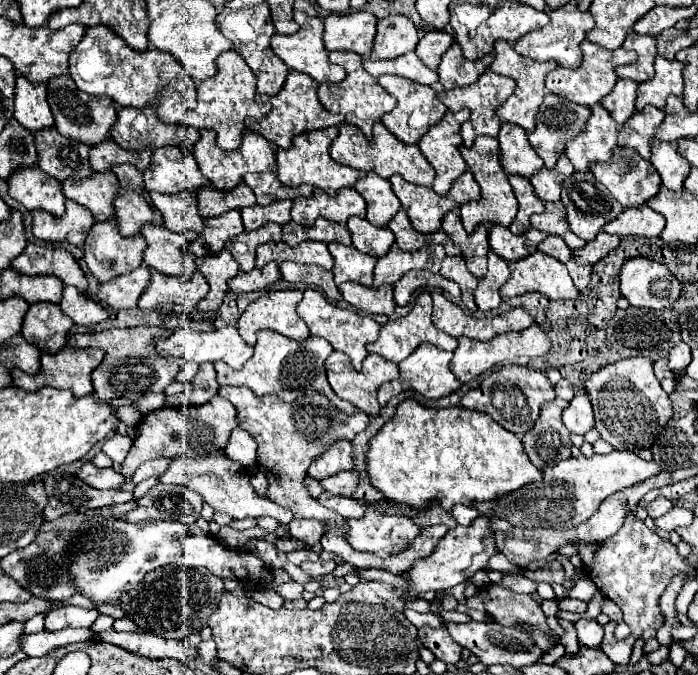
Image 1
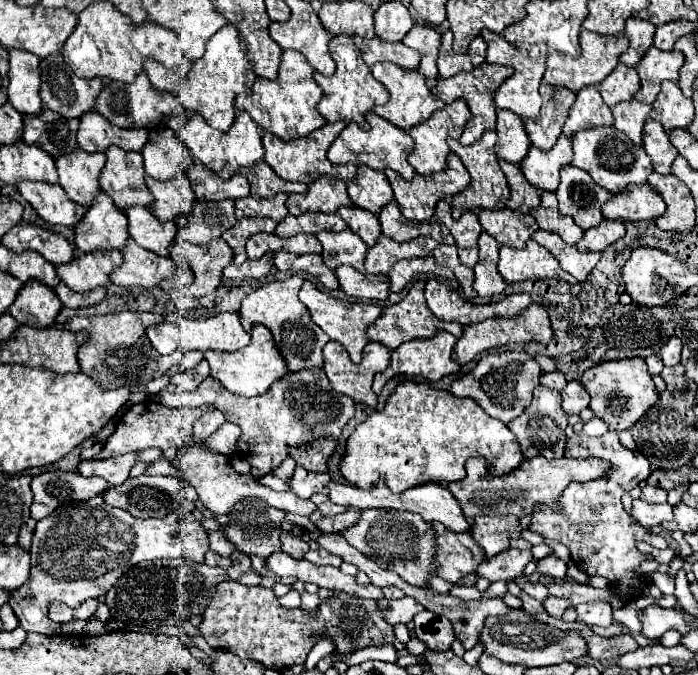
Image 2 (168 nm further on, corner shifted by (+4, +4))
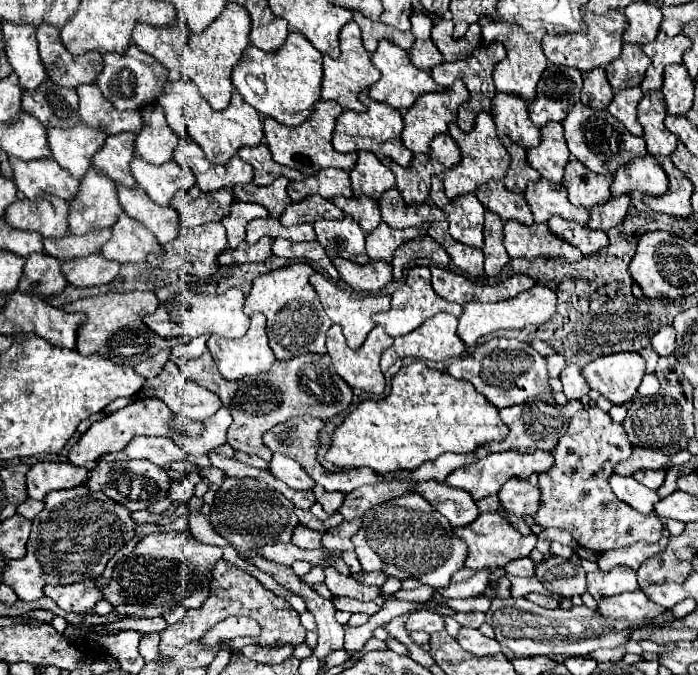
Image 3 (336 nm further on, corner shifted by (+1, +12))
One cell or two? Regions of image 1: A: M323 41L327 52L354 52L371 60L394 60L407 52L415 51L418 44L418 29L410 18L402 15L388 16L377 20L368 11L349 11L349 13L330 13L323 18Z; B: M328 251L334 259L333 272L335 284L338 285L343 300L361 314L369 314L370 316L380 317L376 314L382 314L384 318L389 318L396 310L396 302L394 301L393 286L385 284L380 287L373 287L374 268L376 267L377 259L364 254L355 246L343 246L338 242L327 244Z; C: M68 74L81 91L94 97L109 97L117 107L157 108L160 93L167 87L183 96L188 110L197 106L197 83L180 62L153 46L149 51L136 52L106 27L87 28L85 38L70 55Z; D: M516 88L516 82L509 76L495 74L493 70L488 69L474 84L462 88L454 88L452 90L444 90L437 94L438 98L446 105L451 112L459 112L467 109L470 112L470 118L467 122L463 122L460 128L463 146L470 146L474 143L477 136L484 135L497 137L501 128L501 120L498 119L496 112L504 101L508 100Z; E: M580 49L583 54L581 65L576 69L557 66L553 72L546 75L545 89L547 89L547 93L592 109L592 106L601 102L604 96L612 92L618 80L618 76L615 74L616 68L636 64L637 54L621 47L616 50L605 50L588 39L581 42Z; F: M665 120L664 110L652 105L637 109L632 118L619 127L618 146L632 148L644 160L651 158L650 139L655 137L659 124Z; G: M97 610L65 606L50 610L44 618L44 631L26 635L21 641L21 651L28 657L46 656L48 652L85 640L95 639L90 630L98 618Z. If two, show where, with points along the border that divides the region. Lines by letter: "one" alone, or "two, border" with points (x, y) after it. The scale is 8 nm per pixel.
A: two, border (378, 20), (373, 38), (369, 56)
B: two, border (338, 286), (343, 281), (356, 281), (372, 287)
C: one
D: one
E: one
F: one
G: two, border (89, 629), (87, 627), (67, 627), (53, 631), (44, 631)

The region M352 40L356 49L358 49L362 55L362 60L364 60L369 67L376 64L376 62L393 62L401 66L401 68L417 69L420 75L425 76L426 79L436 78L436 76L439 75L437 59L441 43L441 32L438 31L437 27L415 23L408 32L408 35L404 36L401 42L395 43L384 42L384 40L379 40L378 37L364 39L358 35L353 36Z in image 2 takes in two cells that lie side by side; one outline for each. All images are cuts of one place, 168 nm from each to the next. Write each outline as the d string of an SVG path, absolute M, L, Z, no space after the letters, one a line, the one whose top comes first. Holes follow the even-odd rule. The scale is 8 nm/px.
M415 23L401 42L418 52L421 60L417 70L420 75L425 76L426 79L436 78L439 75L437 59L441 43L441 32L438 31L437 27Z
M358 35L352 37L362 60L371 67L376 62L393 62L401 68L416 70L420 64L420 56L416 50L404 45L403 42L389 43L378 37L364 39Z

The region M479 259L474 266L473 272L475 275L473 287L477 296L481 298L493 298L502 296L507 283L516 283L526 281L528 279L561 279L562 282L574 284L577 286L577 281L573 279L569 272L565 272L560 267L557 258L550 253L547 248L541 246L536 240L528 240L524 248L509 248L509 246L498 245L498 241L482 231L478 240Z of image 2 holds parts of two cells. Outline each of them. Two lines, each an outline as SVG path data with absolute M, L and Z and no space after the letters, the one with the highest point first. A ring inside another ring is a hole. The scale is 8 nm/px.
M482 231L478 240L479 259L474 266L475 275L473 287L477 296L481 298L493 298L502 296L506 288L506 281L498 273L499 251L498 241Z
M528 240L526 246L520 249L502 246L497 267L506 283L528 279L561 279L577 286L577 281L560 267L557 258L536 240Z

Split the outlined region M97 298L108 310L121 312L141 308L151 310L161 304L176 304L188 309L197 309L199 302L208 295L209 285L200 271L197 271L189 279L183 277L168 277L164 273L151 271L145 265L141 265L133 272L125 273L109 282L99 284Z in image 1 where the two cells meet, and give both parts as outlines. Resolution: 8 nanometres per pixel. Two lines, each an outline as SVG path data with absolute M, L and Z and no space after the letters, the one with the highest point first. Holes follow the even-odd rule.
M141 265L133 272L100 283L97 298L111 311L136 309L138 300L145 288L148 288L151 278L151 269Z
M151 271L149 286L138 300L137 308L151 310L161 304L176 304L188 309L197 309L199 302L208 295L209 285L200 271L189 279L168 277Z

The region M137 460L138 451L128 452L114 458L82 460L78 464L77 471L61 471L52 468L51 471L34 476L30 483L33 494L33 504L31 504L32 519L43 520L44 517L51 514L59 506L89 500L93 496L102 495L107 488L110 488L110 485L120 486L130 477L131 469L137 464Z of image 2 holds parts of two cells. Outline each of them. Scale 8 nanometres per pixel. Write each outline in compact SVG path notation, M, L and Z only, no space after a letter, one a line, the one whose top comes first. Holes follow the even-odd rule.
M138 451L108 459L82 460L78 464L77 472L84 477L100 477L108 485L120 486L130 477L133 466L137 464Z
M53 469L34 476L30 483L33 494L31 517L43 520L55 508L89 500L93 496L102 495L110 485L100 477L84 477L77 471L61 471Z

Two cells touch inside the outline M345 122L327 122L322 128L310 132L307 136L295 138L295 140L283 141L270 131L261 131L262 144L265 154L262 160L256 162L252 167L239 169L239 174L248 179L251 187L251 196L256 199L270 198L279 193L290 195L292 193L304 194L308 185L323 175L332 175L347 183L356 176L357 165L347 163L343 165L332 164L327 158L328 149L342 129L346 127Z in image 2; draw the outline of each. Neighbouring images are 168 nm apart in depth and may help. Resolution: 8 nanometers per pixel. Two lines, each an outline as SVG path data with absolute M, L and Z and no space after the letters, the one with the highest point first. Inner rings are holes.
M341 121L327 122L325 126L310 132L307 136L289 141L280 140L278 136L275 136L270 131L261 131L262 144L265 150L263 160L269 164L269 167L272 167L273 172L280 176L280 179L289 182L302 182L310 185L320 176L332 175L341 178L344 180L344 183L347 183L355 178L357 165L353 163L336 165L332 164L327 158L328 149L330 149L332 142L334 142L338 134L346 126L347 124Z
M259 160L252 167L239 169L239 174L248 179L251 187L251 196L256 199L270 198L279 193L290 195L292 193L304 194L308 185L302 182L289 182L280 179L280 176L273 172L272 167L265 160Z

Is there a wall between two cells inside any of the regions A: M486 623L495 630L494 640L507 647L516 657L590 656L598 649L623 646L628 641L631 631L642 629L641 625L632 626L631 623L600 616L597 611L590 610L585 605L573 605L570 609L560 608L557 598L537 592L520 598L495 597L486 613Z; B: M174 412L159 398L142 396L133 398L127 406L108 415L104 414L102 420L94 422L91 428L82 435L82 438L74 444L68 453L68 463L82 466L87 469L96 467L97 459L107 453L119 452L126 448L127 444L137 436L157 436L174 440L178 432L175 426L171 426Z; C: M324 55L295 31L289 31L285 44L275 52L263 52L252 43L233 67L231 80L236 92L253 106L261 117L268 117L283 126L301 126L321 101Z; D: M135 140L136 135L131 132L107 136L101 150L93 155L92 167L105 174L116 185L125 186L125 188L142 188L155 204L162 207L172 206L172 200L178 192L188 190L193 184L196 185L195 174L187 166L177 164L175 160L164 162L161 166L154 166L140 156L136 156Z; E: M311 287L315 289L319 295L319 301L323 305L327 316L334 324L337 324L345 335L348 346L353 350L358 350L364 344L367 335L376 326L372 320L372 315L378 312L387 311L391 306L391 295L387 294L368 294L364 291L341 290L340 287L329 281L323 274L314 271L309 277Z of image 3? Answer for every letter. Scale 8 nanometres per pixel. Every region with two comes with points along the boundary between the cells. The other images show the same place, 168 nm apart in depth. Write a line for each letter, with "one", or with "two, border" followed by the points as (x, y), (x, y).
A: two, border (523, 597), (547, 608), (559, 607)
B: one
C: one
D: two, border (136, 156), (130, 162), (130, 171), (138, 186)
E: one

